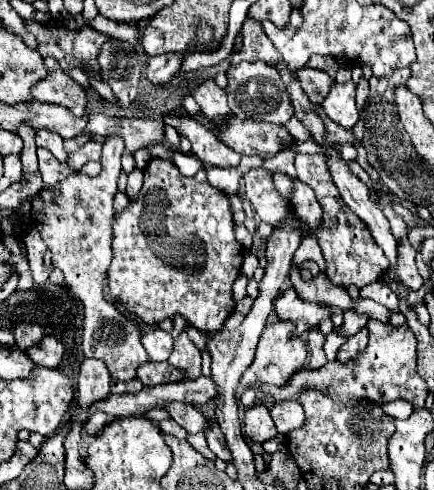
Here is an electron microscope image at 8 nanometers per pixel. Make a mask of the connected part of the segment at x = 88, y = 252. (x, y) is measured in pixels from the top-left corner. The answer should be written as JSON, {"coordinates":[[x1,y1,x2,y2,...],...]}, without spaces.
{"coordinates":[[108,138,102,146,102,172,94,178,82,174,70,174,56,186,56,196,44,192,44,196,34,198,32,222,42,234,42,240,52,250,52,260,56,268,62,270,66,284,84,304,84,332,82,346,86,358,98,358,106,364,112,378,132,380,136,368,148,362,148,354,140,342,138,326,120,314,114,304,104,300,106,270,112,262,112,220,114,194,118,192,120,158,124,152,124,142,120,138]]}

